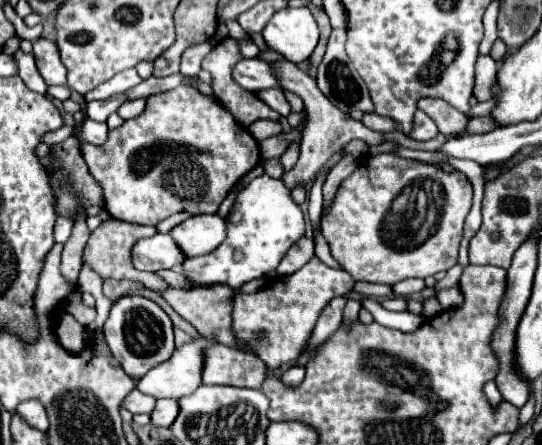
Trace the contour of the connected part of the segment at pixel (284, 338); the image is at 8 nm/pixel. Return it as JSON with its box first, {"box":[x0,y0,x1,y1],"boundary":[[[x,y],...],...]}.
{"box":[233,257,355,369],"boundary":[[[313,257],[293,275],[267,281],[267,285],[257,293],[237,293],[233,305],[233,331],[243,343],[253,345],[255,353],[271,369],[279,369],[303,353],[323,307],[331,299],[351,291],[353,285],[355,281],[347,271],[331,269]]]}

